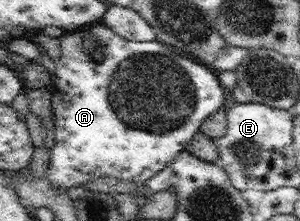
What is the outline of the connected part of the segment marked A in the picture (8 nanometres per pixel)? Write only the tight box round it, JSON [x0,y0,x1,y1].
[46,22,230,189]

